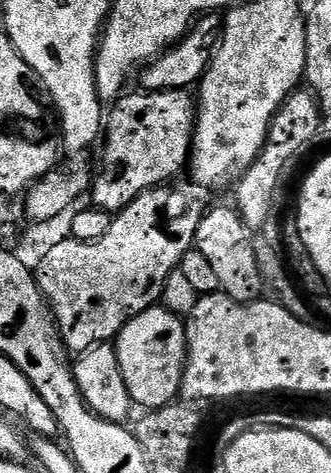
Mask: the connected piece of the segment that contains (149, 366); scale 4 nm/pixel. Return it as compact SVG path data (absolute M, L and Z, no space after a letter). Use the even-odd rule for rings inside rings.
M154 306L139 314L134 320L125 323L125 329L115 341L119 370L123 374L123 382L127 382L129 399L141 410L162 408L165 404L174 403L181 390L181 379L185 373L185 325L182 317L176 316L164 306Z

